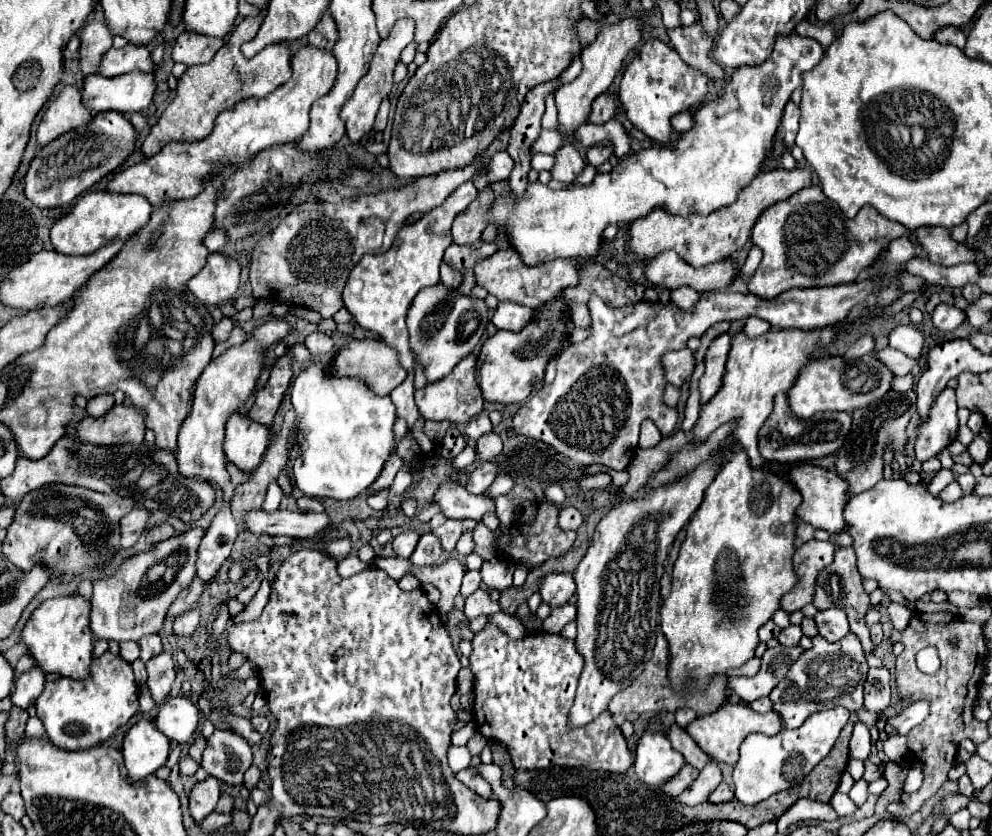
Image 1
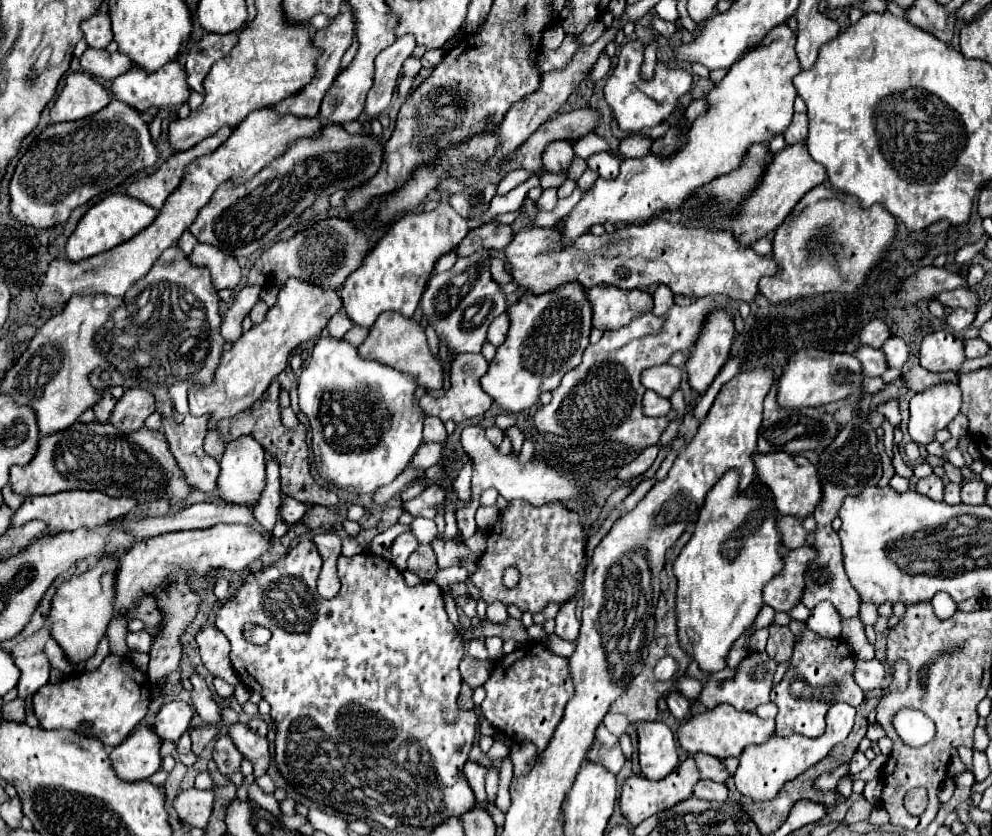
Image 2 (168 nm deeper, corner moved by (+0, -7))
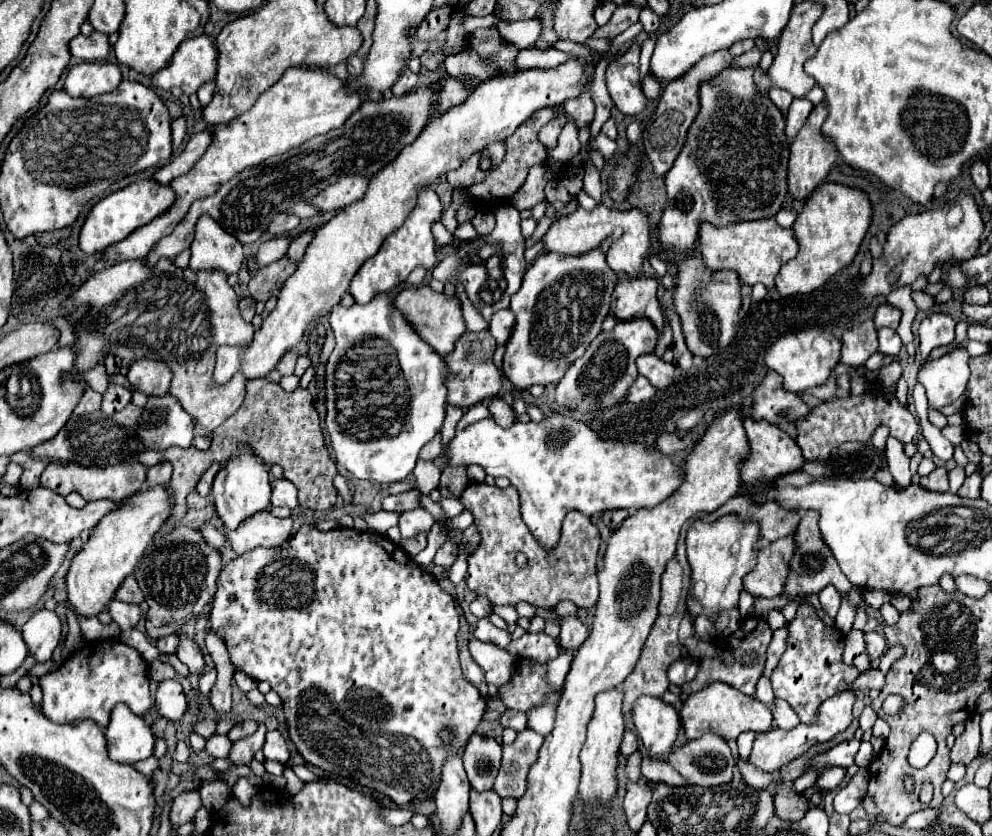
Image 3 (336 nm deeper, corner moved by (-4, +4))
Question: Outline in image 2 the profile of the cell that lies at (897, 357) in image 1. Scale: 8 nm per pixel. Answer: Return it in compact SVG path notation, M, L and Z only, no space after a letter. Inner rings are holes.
M859 347L857 353L855 353L855 357L861 361L863 371L865 371L865 375L869 375L869 377L881 377L881 375L889 369L889 365L885 365L885 355L883 355L883 351L879 351L879 349Z

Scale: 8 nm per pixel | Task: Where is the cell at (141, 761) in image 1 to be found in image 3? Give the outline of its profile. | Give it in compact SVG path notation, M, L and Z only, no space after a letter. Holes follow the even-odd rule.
M125 704L113 708L113 716L105 728L105 738L109 758L115 762L135 764L153 754L155 738L149 724L145 724L141 716L129 712Z

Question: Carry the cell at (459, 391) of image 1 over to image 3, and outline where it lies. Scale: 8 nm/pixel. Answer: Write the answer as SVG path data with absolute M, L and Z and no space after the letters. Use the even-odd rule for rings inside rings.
M489 330L485 332L465 332L457 344L455 350L445 356L447 368L449 368L449 376L447 376L447 402L451 406L459 406L459 408L471 408L479 402L483 402L487 396L493 398L499 394L501 390L501 382L503 376L501 372L495 368L493 364L493 352L495 352L495 340L491 336Z

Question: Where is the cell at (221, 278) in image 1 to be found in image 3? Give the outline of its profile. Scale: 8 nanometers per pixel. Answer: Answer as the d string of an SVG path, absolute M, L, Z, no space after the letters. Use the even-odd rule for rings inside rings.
M201 216L195 226L195 240L191 244L191 270L221 270L225 274L237 274L243 262L243 246L235 236L229 236L211 216Z

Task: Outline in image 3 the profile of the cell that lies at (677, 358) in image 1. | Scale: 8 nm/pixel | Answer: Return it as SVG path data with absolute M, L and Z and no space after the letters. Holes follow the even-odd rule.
M645 354L645 356L637 358L637 372L641 376L645 376L657 390L663 390L671 384L675 366L663 362L655 354Z

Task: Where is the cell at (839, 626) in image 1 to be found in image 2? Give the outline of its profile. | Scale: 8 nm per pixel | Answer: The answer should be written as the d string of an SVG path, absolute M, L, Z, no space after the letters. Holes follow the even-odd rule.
M823 601L815 609L811 609L807 627L813 629L813 633L827 637L827 639L841 637L841 617L829 601Z

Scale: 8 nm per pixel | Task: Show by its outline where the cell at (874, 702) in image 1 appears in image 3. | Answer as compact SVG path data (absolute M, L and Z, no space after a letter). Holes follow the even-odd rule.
M865 632L865 644L867 644L867 652L871 656L871 662L877 662L887 650L887 640L879 632Z

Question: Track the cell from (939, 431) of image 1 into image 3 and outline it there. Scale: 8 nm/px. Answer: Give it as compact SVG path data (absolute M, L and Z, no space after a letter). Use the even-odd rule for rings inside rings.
M957 348L937 360L929 360L919 368L917 382L923 384L929 406L943 408L943 404L955 402L963 396L969 380L969 354L965 348Z

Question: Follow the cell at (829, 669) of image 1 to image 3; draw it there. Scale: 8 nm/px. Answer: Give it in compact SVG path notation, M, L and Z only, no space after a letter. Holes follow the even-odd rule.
M801 602L795 618L787 624L787 630L789 630L789 636L787 636L789 644L777 668L771 674L773 692L777 698L789 702L795 708L803 724L813 724L821 702L835 696L837 692L849 690L849 686L857 678L857 668L847 666L843 662L845 634L837 628L825 626L821 618L817 616L815 608L809 606L807 602Z

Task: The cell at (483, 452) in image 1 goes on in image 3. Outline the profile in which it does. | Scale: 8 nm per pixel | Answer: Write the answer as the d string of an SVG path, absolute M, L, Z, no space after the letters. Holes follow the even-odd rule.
M499 396L491 398L489 410L491 410L495 422L497 422L499 426L503 426L503 428L509 428L509 424L515 422L515 412L513 412L513 408L511 408L507 402L503 402Z

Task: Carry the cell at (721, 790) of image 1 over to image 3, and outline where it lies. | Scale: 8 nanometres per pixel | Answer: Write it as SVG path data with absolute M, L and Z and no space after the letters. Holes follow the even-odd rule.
M705 734L699 740L689 740L687 744L673 748L667 762L697 786L717 786L727 784L733 778L735 758L725 738Z

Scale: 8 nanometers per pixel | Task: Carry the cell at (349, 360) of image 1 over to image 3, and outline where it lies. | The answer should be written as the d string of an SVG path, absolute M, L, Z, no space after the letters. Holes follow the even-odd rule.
M427 284L407 286L395 298L395 306L413 322L419 336L425 342L429 342L441 356L447 356L453 350L457 338L461 338L465 334L465 320L463 320L463 312L461 312L461 300L457 296L449 298L449 296L445 296L445 292L435 292Z

